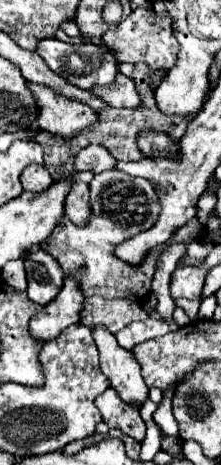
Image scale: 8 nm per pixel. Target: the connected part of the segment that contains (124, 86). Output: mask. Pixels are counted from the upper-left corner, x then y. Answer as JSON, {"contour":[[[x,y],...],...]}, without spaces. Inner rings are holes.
{"contour":[[[120,73],[116,77],[114,85],[92,89],[92,93],[96,97],[100,97],[102,101],[106,101],[110,107],[136,107],[136,105],[140,105],[140,97],[136,93],[134,81],[126,75],[120,75]]]}

